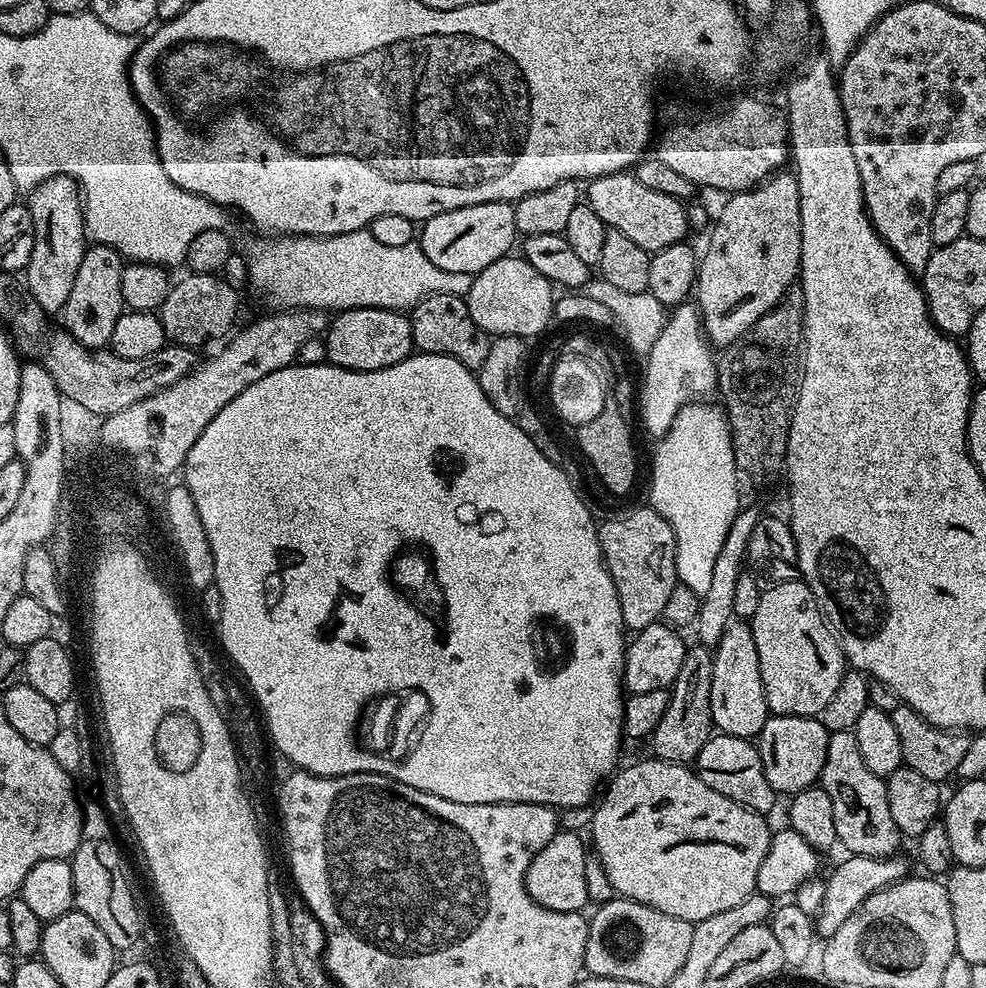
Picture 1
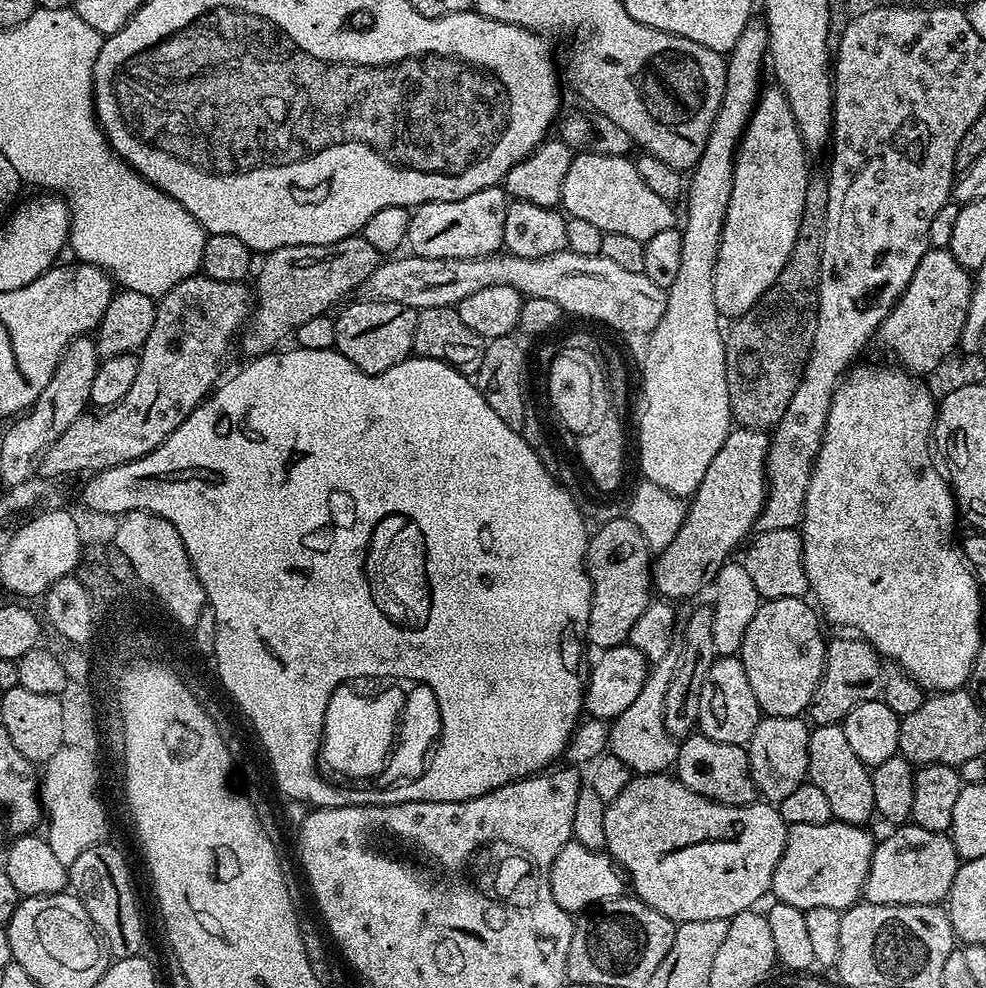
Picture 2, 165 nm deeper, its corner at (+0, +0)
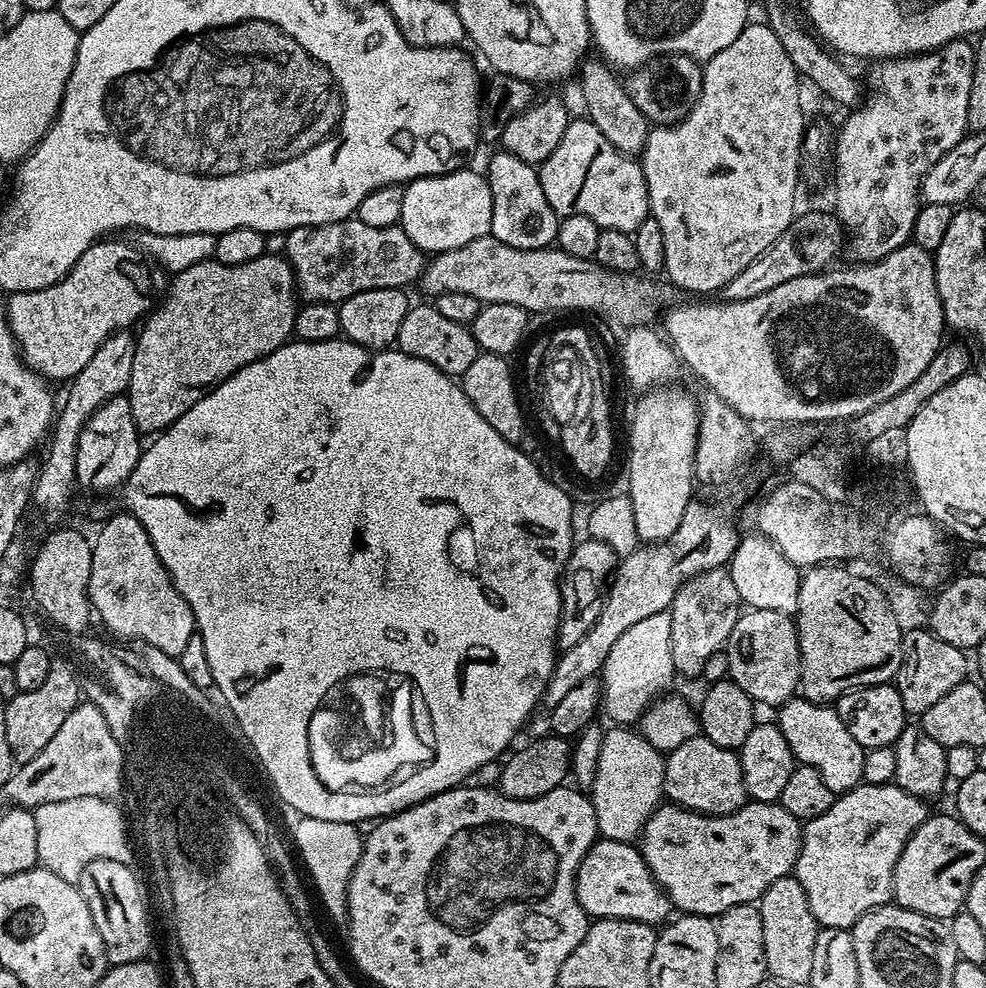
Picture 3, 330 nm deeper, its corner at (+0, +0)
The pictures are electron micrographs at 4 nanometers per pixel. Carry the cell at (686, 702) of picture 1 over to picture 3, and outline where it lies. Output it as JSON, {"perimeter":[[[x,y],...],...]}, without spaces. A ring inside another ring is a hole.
{"perimeter":[[[727,567],[706,570],[681,586],[678,594],[674,594],[674,602],[668,609],[670,654],[681,677],[703,677],[708,659],[716,652],[725,651],[730,630],[734,630],[734,622],[738,622],[741,611],[740,595]]]}

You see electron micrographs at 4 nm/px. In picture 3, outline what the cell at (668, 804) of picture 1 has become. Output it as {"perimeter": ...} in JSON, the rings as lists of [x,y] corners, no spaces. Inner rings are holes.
{"perimeter":[[[671,802],[659,805],[638,837],[638,847],[644,855],[650,874],[660,883],[660,889],[672,899],[673,909],[690,916],[719,918],[730,906],[756,904],[760,895],[778,878],[789,875],[796,867],[802,846],[802,822],[790,814],[779,802],[758,804],[745,802],[737,812],[725,816],[703,816],[689,808],[680,808]]]}

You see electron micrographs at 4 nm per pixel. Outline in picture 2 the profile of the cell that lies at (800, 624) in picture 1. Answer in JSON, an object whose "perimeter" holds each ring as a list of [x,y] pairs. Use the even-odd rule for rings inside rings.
{"perimeter":[[[799,596],[764,600],[746,630],[746,638],[742,638],[738,655],[746,670],[746,678],[750,678],[750,690],[754,690],[754,698],[758,698],[764,716],[807,713],[808,704],[820,684],[824,673],[826,635],[820,629],[821,617],[817,609],[808,602]]]}

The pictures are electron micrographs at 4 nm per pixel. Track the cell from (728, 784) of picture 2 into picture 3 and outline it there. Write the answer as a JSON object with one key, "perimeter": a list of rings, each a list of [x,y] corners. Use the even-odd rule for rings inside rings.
{"perimeter":[[[697,734],[667,753],[663,795],[678,807],[701,812],[703,816],[725,816],[737,812],[748,800],[739,755],[733,749],[718,746]]]}

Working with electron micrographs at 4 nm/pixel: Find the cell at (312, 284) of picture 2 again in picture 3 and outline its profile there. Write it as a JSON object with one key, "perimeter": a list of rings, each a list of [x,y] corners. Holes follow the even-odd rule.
{"perimeter":[[[355,218],[346,220],[339,220],[333,224],[319,224],[317,228],[314,226],[302,226],[301,228],[294,228],[288,233],[288,241],[284,247],[286,259],[292,266],[292,273],[296,276],[296,287],[299,295],[305,301],[317,300],[318,302],[326,302],[327,304],[340,305],[346,298],[350,298],[354,294],[362,294],[362,290],[386,290],[387,288],[403,288],[407,289],[408,284],[415,285],[420,279],[420,275],[424,272],[424,265],[426,263],[425,253],[420,251],[418,246],[414,246],[414,242],[410,242],[410,238],[398,226],[395,228],[379,228],[378,226],[366,226],[366,222]]]}

